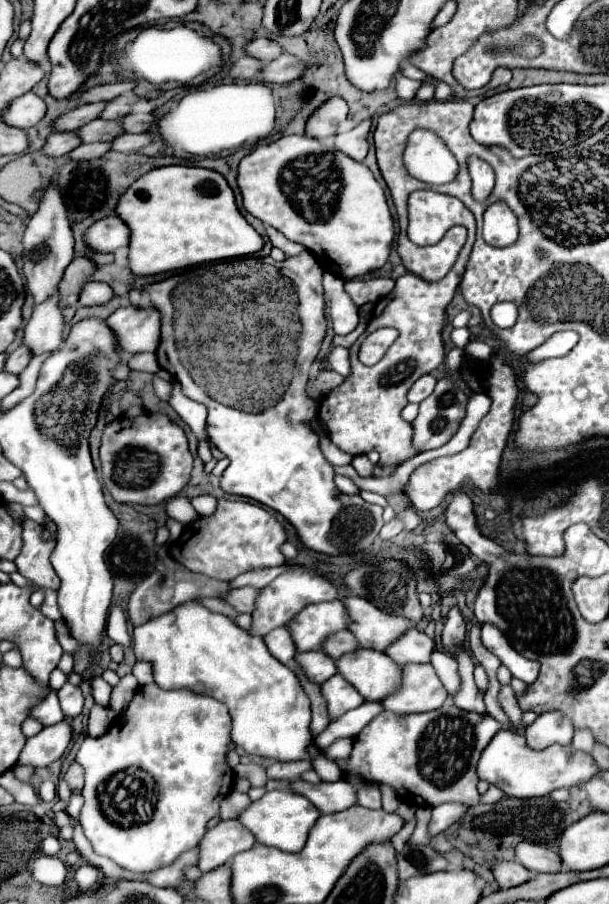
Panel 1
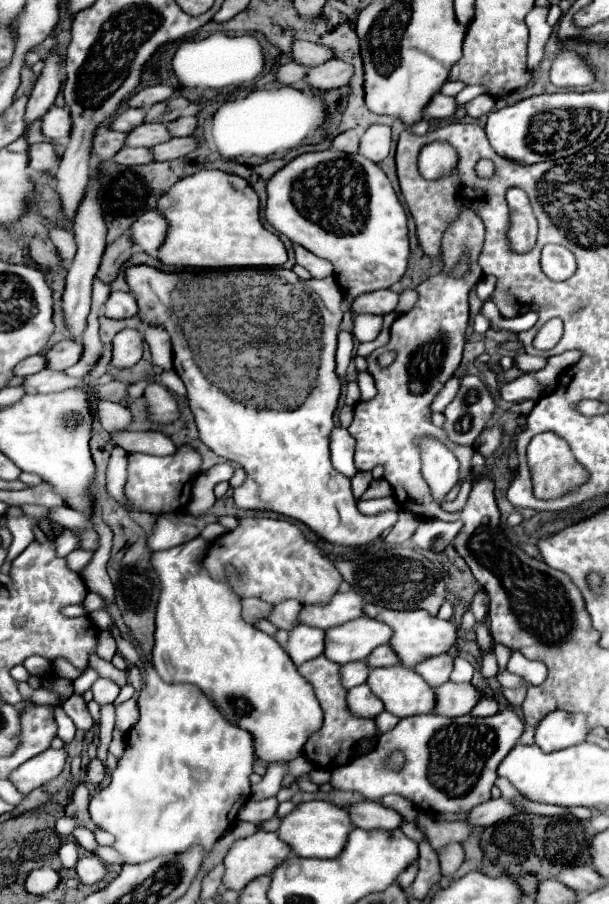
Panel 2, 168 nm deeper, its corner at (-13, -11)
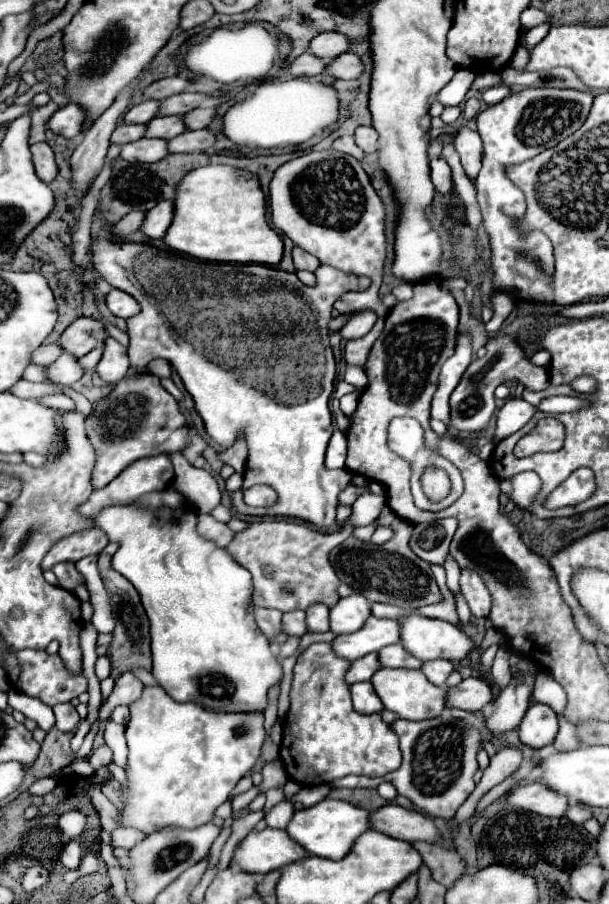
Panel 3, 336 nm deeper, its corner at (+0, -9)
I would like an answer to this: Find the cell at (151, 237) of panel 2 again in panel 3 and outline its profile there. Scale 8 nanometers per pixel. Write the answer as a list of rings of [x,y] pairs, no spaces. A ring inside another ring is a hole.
[[[171,200],[159,202],[155,208],[151,208],[151,210],[145,214],[145,220],[143,220],[143,224],[141,224],[141,232],[143,232],[147,238],[151,238],[151,240],[163,238],[163,234],[167,232],[167,226],[171,224],[171,214],[173,214]]]

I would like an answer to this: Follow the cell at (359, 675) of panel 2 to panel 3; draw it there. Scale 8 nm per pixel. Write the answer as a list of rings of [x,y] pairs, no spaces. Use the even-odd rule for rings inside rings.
[[[367,654],[355,662],[351,662],[351,668],[347,670],[345,674],[345,682],[351,686],[355,682],[363,682],[363,680],[369,680],[375,670],[379,670],[379,660],[377,660],[377,654]]]

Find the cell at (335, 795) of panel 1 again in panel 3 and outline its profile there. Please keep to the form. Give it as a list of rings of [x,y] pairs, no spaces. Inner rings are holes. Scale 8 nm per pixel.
[[[395,802],[385,804],[379,810],[371,812],[369,828],[405,842],[413,842],[413,840],[435,842],[439,838],[439,830],[433,818],[419,812],[405,810]]]

